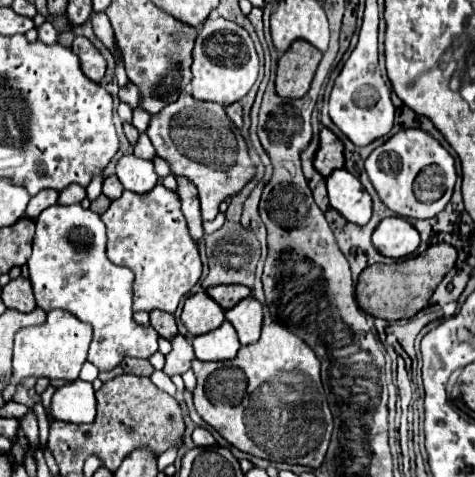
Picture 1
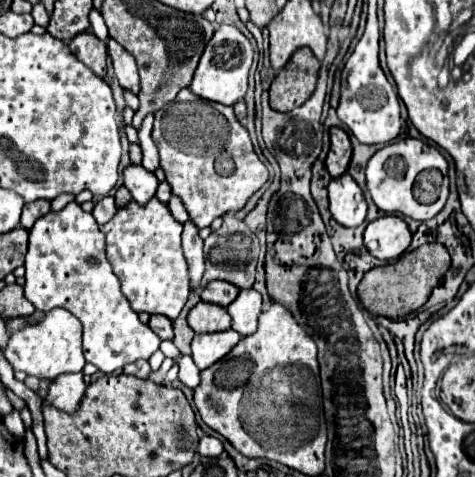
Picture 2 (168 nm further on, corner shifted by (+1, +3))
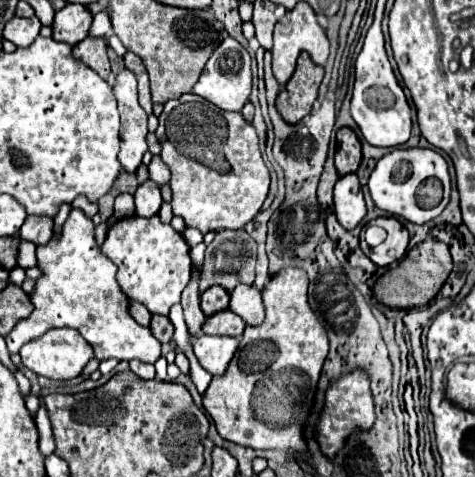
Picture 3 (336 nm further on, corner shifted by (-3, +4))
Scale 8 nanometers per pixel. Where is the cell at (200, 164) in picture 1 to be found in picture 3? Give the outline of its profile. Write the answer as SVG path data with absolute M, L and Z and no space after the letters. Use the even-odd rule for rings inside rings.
M196 93L164 103L156 137L162 145L162 161L172 171L172 209L188 227L202 233L242 229L260 211L270 185L268 167L262 161L258 135L242 113L222 111Z

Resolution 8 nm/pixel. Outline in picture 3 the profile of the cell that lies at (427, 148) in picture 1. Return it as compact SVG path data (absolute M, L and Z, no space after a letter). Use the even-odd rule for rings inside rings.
M422 147L394 149L376 163L376 169L370 173L370 179L368 179L368 189L370 189L372 201L376 203L378 209L388 211L390 215L396 215L396 217L404 217L410 223L422 225L422 223L428 223L434 217L438 217L444 211L444 207L448 205L448 197L450 197L448 163L434 149L422 149ZM432 177L440 179L440 187L442 187L440 197L436 199L434 205L426 203L424 197L416 197L416 193L420 193L420 185L424 185L424 181L432 181Z

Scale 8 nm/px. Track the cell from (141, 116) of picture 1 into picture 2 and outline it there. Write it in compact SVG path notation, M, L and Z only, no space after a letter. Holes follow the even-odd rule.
M148 114L144 118L144 122L142 122L142 128L140 128L140 132L138 132L138 136L140 136L140 148L142 148L142 152L144 152L142 166L144 166L146 170L150 170L150 172L158 170L158 166L160 166L160 158L158 158L156 144L154 144L154 142L152 142L152 138L150 138L153 122L154 114Z

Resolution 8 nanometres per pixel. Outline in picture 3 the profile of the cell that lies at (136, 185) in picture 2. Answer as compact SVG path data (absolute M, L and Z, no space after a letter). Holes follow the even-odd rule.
M148 179L142 185L138 185L138 189L134 193L134 199L136 199L136 215L152 217L152 215L158 213L160 203L162 203L160 187L154 181Z

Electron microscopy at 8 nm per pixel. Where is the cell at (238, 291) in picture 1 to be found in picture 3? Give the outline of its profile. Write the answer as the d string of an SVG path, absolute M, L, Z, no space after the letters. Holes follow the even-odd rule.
M220 285L208 287L202 293L202 311L204 311L204 315L208 317L212 313L228 309L228 297L230 297L230 293L224 287L220 287Z

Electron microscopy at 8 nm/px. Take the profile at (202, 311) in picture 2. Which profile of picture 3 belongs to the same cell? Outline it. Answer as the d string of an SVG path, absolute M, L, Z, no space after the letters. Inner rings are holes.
M230 309L222 311L222 313L214 313L212 317L206 319L206 323L202 325L202 331L206 335L230 335L230 337L240 337L244 331L244 321L232 313Z

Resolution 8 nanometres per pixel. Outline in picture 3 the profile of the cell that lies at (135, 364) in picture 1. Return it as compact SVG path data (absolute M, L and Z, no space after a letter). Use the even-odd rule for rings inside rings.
M134 359L132 363L130 363L130 369L138 375L138 377L142 377L142 379L154 379L154 365L150 365L150 363L140 363L138 359Z

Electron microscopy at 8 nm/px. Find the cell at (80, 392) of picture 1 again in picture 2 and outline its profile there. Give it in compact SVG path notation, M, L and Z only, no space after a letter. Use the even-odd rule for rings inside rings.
M62 374L50 384L50 394L46 396L44 404L52 404L58 410L64 412L76 412L78 404L84 396L86 384L84 384L84 374Z

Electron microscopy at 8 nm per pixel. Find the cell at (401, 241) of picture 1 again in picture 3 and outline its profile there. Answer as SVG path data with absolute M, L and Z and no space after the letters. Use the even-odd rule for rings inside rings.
M378 217L374 221L370 221L368 225L378 225L378 227L384 227L388 237L384 243L376 245L376 247L370 247L364 237L360 237L360 247L362 251L380 267L388 267L392 263L396 263L398 259L402 259L402 255L406 253L406 247L408 247L408 229L396 219L396 217Z

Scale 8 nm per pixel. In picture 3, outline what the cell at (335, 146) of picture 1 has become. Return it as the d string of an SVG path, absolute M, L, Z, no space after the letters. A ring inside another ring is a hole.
M342 127L336 137L338 137L338 151L336 151L334 163L336 163L338 175L354 173L362 159L362 149L360 149L358 137L348 127Z

